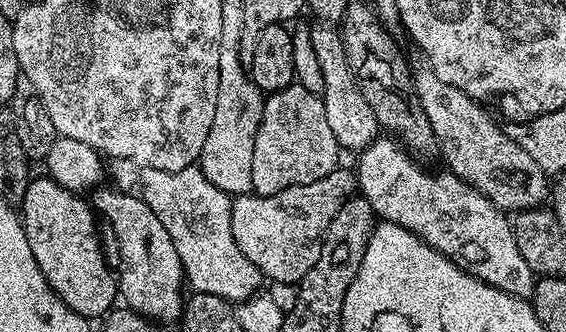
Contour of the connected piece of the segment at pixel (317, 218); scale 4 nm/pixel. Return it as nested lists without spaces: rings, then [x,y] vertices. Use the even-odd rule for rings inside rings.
[[[345,167],[333,169],[324,179],[316,179],[316,183],[304,183],[300,187],[288,187],[276,195],[238,195],[233,198],[230,210],[232,211],[232,235],[236,239],[236,247],[244,251],[248,259],[262,272],[267,282],[279,281],[282,285],[297,286],[298,282],[312,271],[312,263],[320,259],[320,247],[322,246],[322,235],[326,232],[328,223],[344,207],[348,198],[355,196],[356,177]]]

